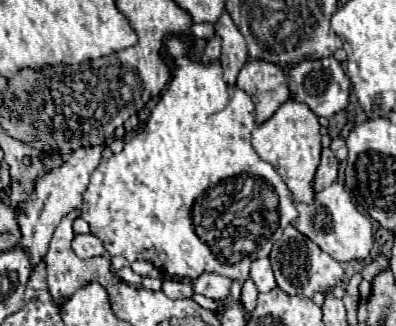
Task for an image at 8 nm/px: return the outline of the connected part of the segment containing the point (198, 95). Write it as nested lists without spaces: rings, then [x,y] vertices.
[[[170,36],[166,40],[164,48],[174,64],[172,80],[154,106],[146,128],[124,144],[120,154],[100,162],[90,174],[82,218],[90,224],[92,234],[104,242],[110,256],[120,254],[128,258],[128,262],[152,262],[170,278],[194,280],[204,272],[218,272],[242,284],[250,264],[270,254],[272,244],[298,216],[298,210],[280,174],[268,162],[260,160],[250,144],[250,134],[256,128],[254,102],[238,86],[224,84],[220,62],[204,64],[192,60],[192,44],[194,42],[184,36]]]

